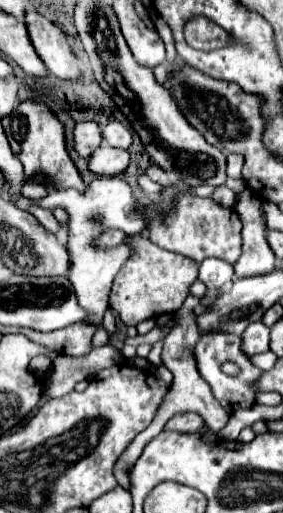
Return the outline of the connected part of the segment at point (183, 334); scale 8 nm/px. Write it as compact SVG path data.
M189 295L189 297L185 299L185 303L177 309L177 313L175 313L177 325L171 329L171 333L165 337L165 343L163 343L163 353L161 353L161 357L163 357L163 365L173 373L173 383L171 383L167 395L163 397L163 403L161 403L161 407L159 407L159 411L157 411L157 415L155 415L155 419L153 419L153 423L151 423L143 433L139 433L139 435L131 441L131 445L127 447L127 451L123 451L123 455L119 457L119 463L115 465L116 480L124 489L130 490L131 488L127 472L129 471L129 467L133 467L133 465L137 463L139 453L143 453L143 447L145 447L151 439L155 439L155 435L161 433L163 425L165 425L175 413L187 413L187 411L199 413L199 415L205 419L205 423L209 425L209 429L215 431L215 433L217 433L221 427L225 427L225 423L227 423L227 419L229 419L229 413L217 403L217 399L213 397L209 385L205 383L205 379L201 379L201 375L199 375L199 371L197 371L197 363L195 363L193 349L195 349L195 343L199 341L199 331L197 331L197 325L195 325L195 315L191 313L195 305L199 305L199 297L191 297L191 295Z

